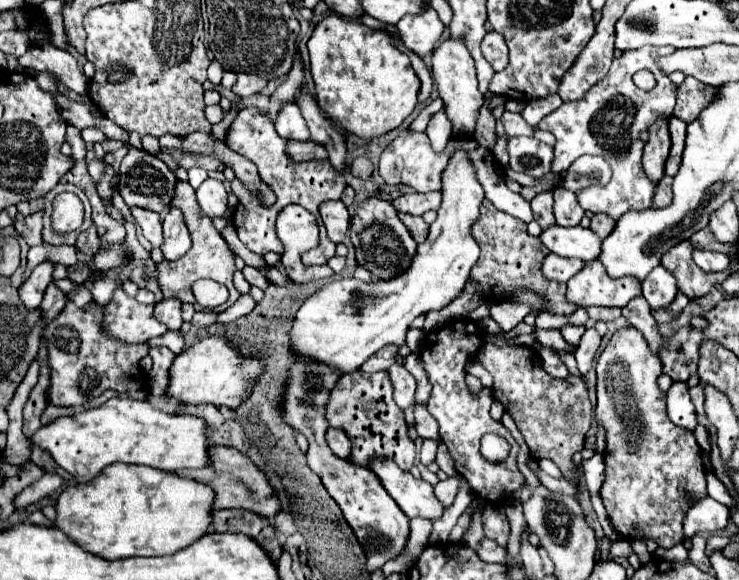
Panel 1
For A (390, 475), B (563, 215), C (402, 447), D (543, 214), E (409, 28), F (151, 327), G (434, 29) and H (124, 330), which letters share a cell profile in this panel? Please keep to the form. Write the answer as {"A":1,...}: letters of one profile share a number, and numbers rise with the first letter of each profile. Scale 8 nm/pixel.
{"A":1,"B":2,"C":3,"D":4,"E":5,"F":6,"G":5,"H":6}

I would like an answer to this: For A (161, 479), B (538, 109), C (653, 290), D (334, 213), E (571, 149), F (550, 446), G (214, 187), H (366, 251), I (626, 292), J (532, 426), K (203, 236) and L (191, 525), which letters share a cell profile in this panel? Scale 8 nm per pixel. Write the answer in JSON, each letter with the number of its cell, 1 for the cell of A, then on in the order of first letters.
{"A":1,"B":2,"C":3,"D":4,"E":5,"F":6,"G":7,"H":8,"I":9,"J":6,"K":10,"L":1}

